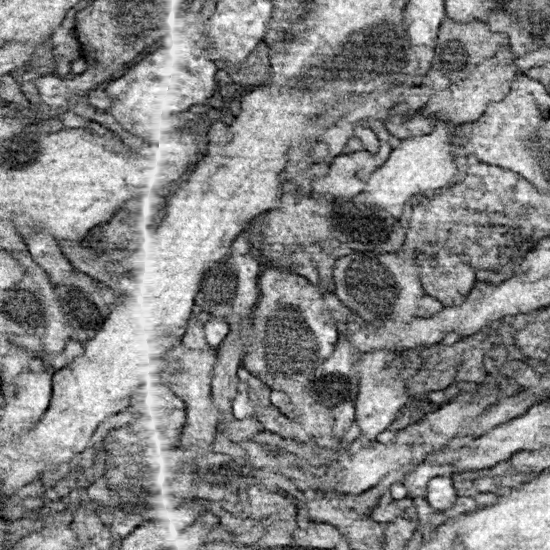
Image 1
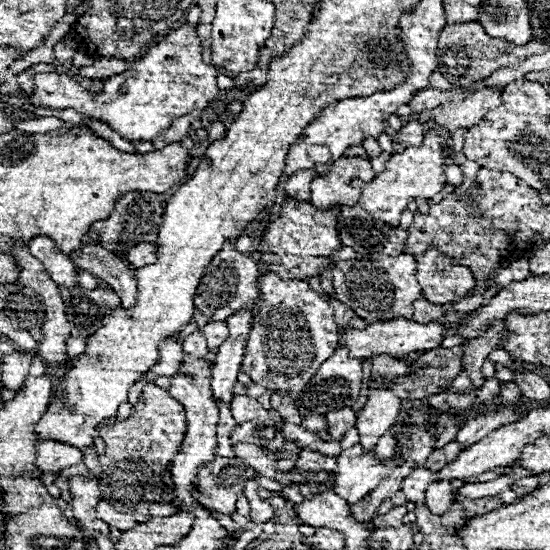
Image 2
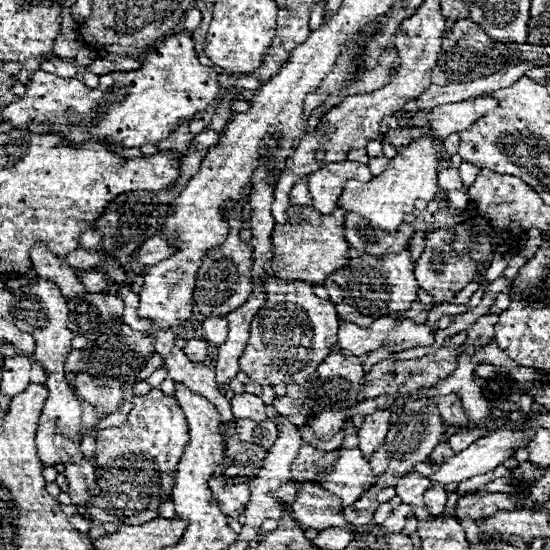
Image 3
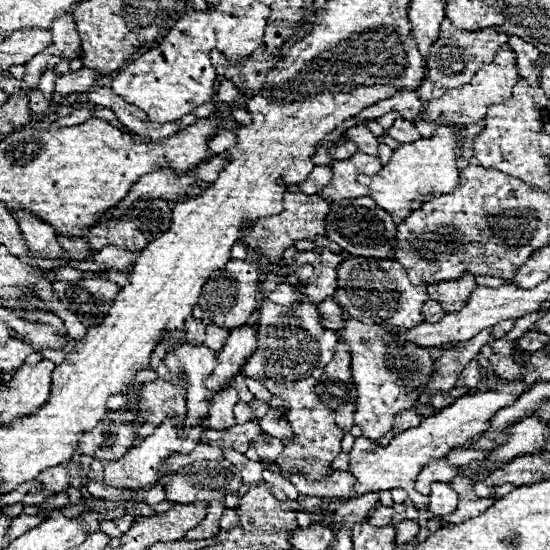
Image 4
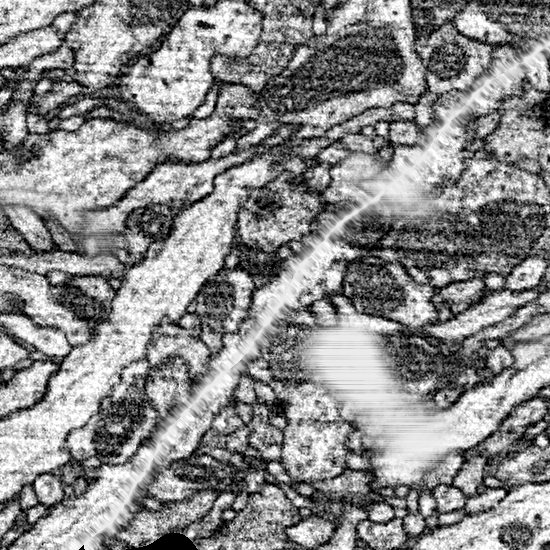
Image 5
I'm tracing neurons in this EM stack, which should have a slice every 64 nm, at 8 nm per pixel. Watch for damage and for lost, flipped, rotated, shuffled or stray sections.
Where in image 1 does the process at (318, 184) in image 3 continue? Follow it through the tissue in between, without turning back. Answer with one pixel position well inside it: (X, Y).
(342, 181)

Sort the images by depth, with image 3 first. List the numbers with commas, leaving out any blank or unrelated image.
3, 2, 1, 4, 5

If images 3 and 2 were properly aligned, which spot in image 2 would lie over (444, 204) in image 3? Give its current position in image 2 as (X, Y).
(444, 204)

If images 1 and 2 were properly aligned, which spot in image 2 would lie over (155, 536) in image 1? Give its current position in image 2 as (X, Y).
(154, 532)

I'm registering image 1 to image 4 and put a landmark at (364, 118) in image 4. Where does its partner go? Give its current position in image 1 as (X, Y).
(364, 114)

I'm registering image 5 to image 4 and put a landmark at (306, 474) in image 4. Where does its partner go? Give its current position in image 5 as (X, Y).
(309, 470)

